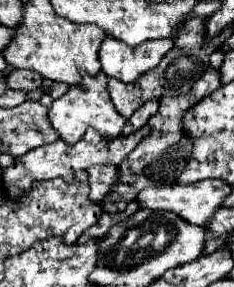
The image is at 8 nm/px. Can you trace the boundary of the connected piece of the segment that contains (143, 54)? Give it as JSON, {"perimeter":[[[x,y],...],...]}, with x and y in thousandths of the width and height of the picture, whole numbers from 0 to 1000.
{"perimeter":[[[449,129],[423,164],[432,247],[457,268],[491,268],[526,289],[568,289],[611,247],[662,233],[697,192],[739,164],[739,136],[671,136],[645,150],[603,150],[594,164],[526,157],[526,143]]]}

